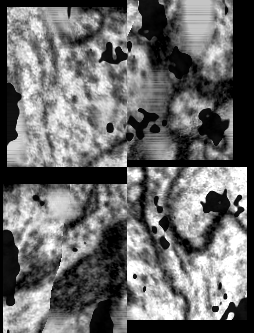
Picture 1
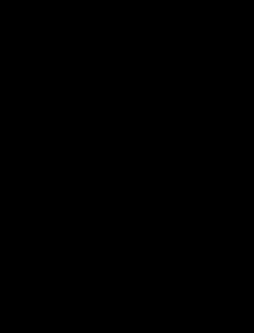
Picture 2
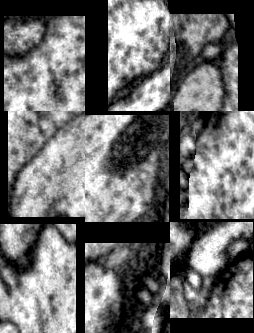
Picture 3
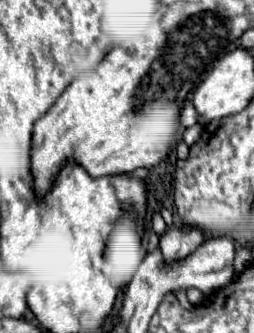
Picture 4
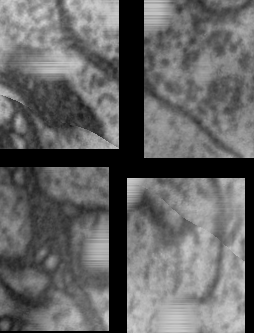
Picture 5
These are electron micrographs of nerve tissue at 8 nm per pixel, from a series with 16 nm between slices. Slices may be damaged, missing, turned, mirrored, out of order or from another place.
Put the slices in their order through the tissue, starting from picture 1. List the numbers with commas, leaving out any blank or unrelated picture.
1, 3, 5, 4

